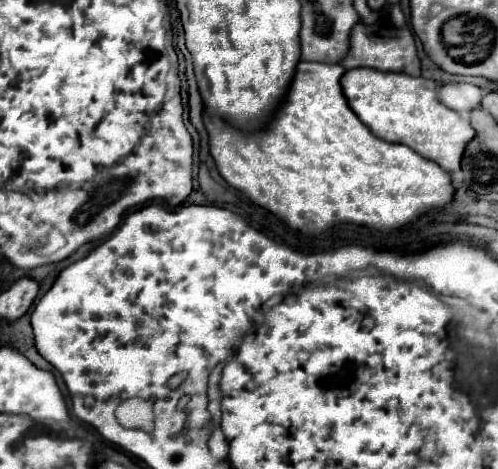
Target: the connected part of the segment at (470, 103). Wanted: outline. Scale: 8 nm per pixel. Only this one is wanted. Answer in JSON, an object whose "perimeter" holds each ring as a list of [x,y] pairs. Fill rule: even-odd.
{"perimeter":[[[468,83],[444,85],[440,101],[454,111],[472,111],[472,109],[480,107],[482,91],[474,85],[468,85]]]}

